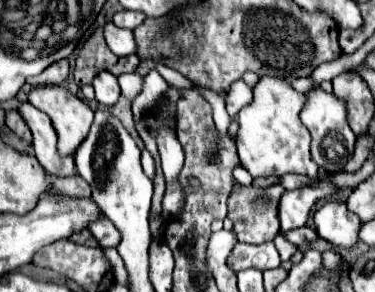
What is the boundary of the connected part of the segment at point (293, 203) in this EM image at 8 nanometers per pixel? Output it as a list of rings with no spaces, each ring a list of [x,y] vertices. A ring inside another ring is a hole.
[[[324,173],[324,179],[320,179],[320,183],[306,185],[306,187],[300,187],[294,191],[286,191],[282,195],[280,207],[278,207],[282,233],[304,227],[308,217],[310,217],[312,207],[316,205],[316,201],[326,199],[340,189],[332,183],[332,175],[336,175],[336,173]]]

